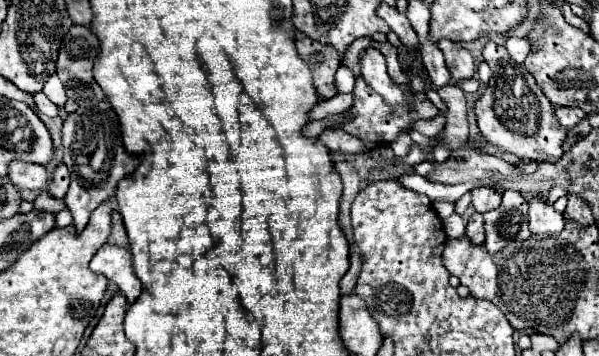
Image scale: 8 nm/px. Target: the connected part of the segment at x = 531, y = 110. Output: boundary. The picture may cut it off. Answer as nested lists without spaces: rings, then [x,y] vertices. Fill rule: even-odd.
[[[492,39],[484,47],[484,59],[492,69],[492,79],[474,105],[482,137],[496,149],[512,153],[522,161],[558,161],[564,153],[562,143],[568,131],[558,123],[554,107],[534,77],[526,71],[524,65],[514,63],[506,49],[502,49]]]

